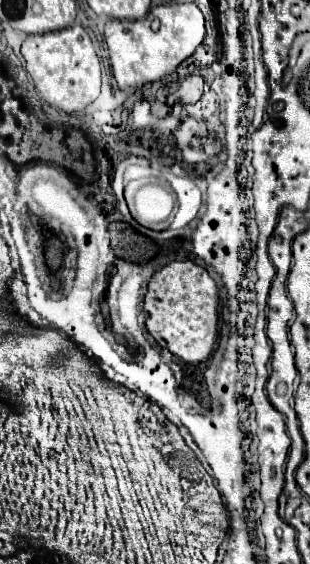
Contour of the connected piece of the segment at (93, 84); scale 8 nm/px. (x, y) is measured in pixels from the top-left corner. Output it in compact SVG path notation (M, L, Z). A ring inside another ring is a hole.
M69 26L57 32L27 36L21 46L27 74L33 78L39 94L63 112L79 112L89 106L101 88L101 64L89 34L81 26Z

